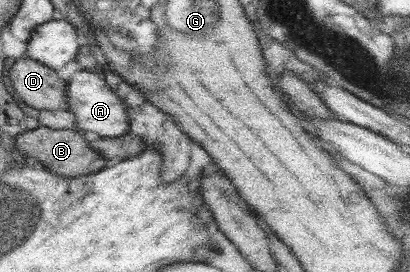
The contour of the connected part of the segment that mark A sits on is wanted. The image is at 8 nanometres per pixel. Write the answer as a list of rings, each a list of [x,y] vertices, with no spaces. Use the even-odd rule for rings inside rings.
[[[89,45],[77,48],[74,62],[80,66],[80,71],[73,72],[66,80],[64,89],[67,111],[74,116],[74,126],[78,133],[94,132],[102,138],[114,138],[123,135],[128,130],[128,119],[124,103],[115,92],[104,82],[102,69],[96,64]]]

